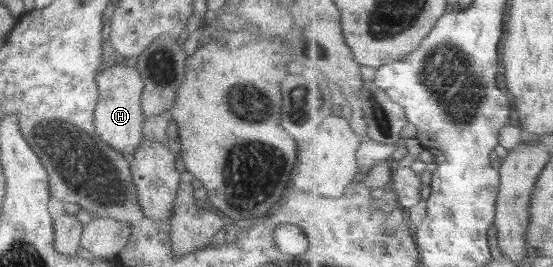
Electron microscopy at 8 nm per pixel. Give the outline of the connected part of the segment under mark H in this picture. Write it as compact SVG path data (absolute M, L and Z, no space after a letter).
M125 62L101 70L95 80L98 86L98 101L94 110L95 130L103 142L129 158L144 141L142 126L146 116L141 104L144 82L137 70Z

